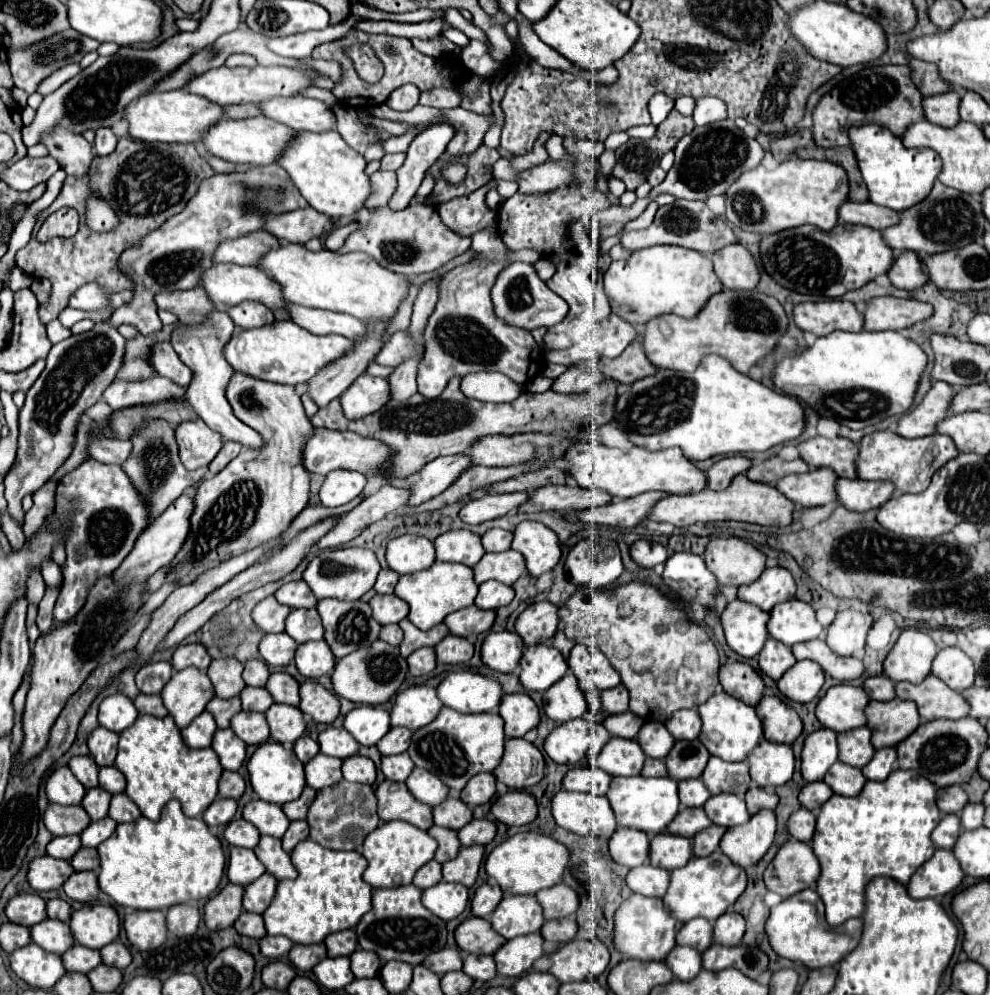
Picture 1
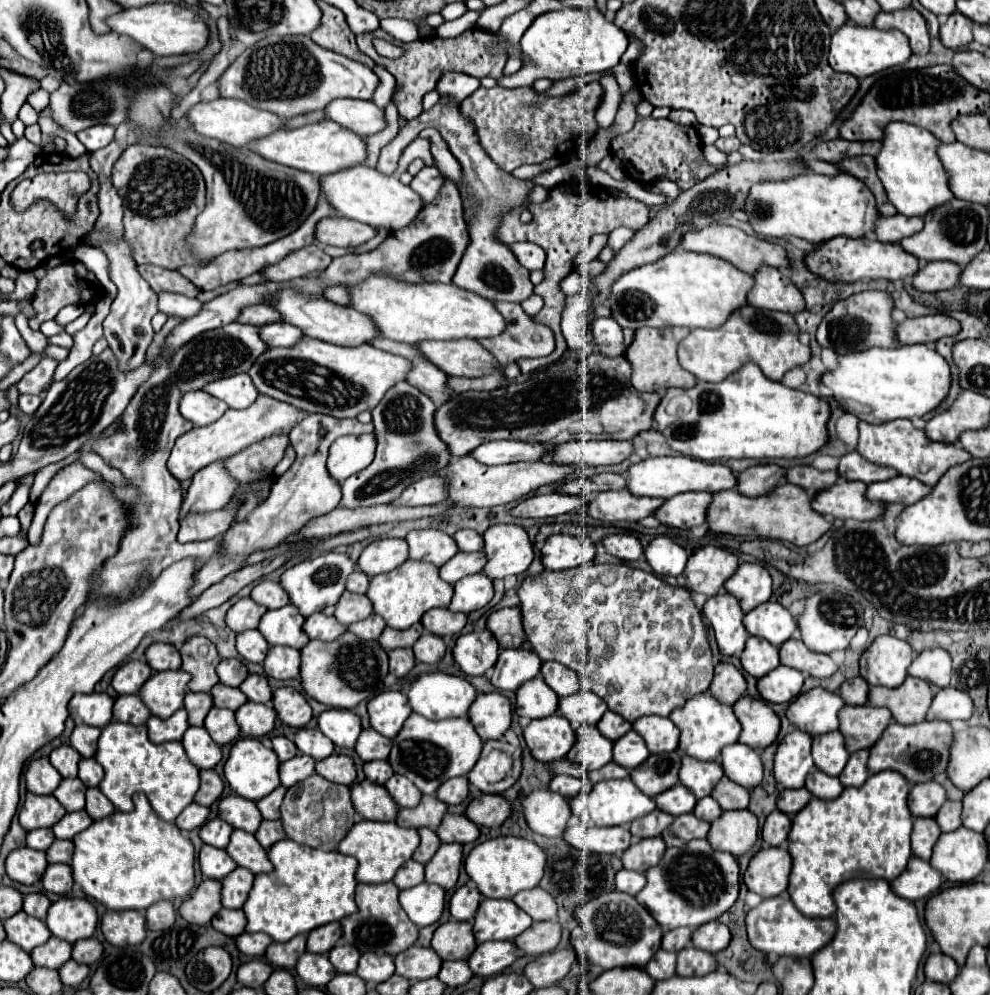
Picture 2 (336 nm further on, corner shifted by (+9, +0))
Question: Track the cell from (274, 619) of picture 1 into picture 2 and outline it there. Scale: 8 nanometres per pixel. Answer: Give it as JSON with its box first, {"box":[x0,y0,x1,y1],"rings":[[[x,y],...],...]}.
{"box":[226,597,266,633],"rings":[[[244,597],[240,599],[238,603],[234,603],[230,609],[228,609],[228,615],[226,615],[226,625],[236,631],[236,633],[242,633],[246,629],[256,629],[262,615],[266,613],[266,607],[258,605],[256,601],[252,601],[250,597]]]}

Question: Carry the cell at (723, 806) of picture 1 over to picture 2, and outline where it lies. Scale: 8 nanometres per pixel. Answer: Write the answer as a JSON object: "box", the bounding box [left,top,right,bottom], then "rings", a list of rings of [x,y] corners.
{"box":[694,797,722,823],"rings":[[[702,797],[694,807],[694,815],[698,815],[698,819],[712,823],[722,815],[722,809],[720,809],[718,801],[714,801],[712,797]]]}

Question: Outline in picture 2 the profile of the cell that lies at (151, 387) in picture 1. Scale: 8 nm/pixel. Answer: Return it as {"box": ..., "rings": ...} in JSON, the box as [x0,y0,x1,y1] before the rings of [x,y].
{"box":[180,391,226,425],"rings":[[[188,391],[180,399],[180,413],[194,425],[210,425],[226,411],[226,403],[206,395],[204,391]]]}

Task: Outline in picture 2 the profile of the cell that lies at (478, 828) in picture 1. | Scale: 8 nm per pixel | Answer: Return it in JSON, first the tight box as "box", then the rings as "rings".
{"box":[436,815,480,843],"rings":[[[446,815],[436,829],[442,843],[472,843],[480,837],[480,829],[466,815]]]}

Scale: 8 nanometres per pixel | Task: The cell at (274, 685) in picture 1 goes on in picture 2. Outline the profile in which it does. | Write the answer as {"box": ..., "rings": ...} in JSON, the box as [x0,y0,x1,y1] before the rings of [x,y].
{"box":[240,675,272,705],"rings":[[[248,675],[246,681],[240,685],[240,691],[248,697],[248,701],[264,705],[272,703],[272,689],[264,675]]]}

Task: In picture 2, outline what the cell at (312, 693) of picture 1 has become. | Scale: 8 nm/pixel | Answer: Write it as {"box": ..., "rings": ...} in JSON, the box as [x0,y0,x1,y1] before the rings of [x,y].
{"box":[274,687,312,727],"rings":[[[280,687],[274,691],[274,709],[278,719],[290,727],[306,727],[312,719],[312,707],[306,697],[294,687]]]}

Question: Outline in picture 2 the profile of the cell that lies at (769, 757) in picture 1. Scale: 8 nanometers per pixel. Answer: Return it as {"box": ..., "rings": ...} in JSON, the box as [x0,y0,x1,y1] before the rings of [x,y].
{"box":[720,743,764,789],"rings":[[[734,743],[734,745],[726,747],[726,751],[722,751],[720,761],[722,761],[722,769],[724,769],[726,777],[732,779],[734,783],[738,783],[746,789],[754,789],[762,783],[764,765],[762,765],[760,753],[754,751],[752,747]]]}

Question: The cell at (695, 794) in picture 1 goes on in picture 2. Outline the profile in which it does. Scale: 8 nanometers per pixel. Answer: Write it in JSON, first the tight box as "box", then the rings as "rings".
{"box":[656,783,696,817],"rings":[[[678,783],[678,785],[670,787],[668,791],[660,793],[656,797],[656,805],[658,805],[658,809],[662,809],[662,811],[674,815],[674,817],[678,817],[678,815],[690,813],[694,809],[696,797],[692,795],[690,789],[682,787],[682,783]]]}

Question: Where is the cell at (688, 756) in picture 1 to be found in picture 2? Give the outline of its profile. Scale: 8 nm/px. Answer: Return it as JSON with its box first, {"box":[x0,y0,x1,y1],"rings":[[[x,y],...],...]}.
{"box":[630,753,680,797],"rings":[[[658,753],[650,755],[642,765],[630,771],[630,779],[638,789],[646,791],[646,795],[656,797],[658,793],[674,787],[678,783],[680,771],[680,753]]]}

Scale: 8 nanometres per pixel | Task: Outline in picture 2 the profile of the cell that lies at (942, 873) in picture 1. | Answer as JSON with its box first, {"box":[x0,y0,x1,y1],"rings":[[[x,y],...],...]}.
{"box":[890,857,942,901],"rings":[[[912,857],[908,861],[906,871],[894,881],[890,881],[892,891],[908,901],[918,901],[922,897],[936,893],[940,889],[940,883],[942,883],[940,871],[936,871],[928,861],[918,857]]]}

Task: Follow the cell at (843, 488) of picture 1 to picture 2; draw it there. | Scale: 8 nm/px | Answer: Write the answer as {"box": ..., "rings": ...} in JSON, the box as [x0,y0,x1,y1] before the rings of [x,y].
{"box":[866,477,930,505],"rings":[[[894,477],[888,481],[880,481],[880,483],[870,483],[866,489],[866,499],[870,501],[882,501],[882,503],[902,503],[902,505],[910,505],[916,503],[918,499],[922,499],[922,495],[928,495],[930,487],[926,487],[924,483],[918,483],[918,479],[910,479],[910,477]]]}

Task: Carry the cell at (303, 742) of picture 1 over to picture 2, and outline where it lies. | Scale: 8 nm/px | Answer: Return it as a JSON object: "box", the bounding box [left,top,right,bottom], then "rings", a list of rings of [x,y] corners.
{"box":[272,737,298,761],"rings":[[[274,737],[272,745],[274,745],[274,751],[280,761],[288,761],[298,753],[298,747],[288,737]]]}

